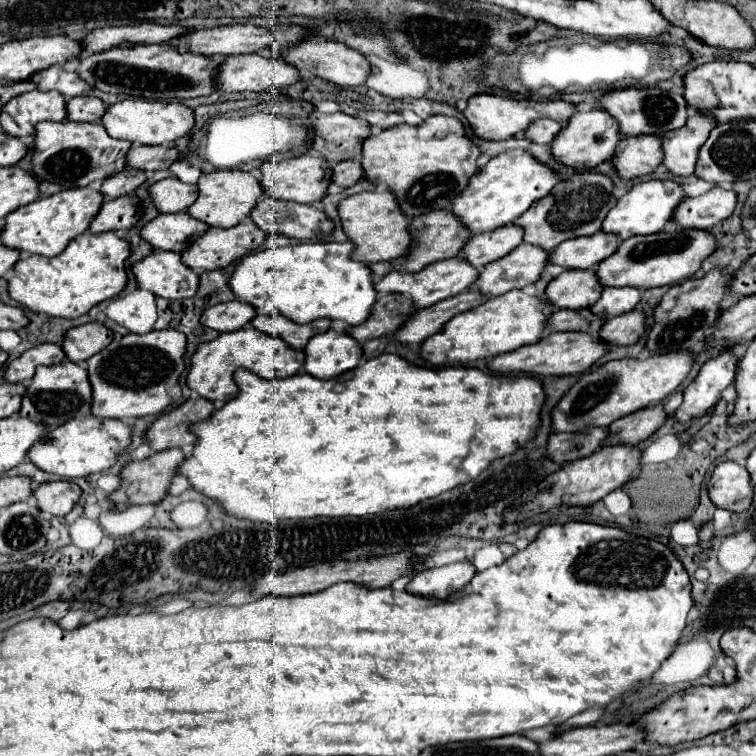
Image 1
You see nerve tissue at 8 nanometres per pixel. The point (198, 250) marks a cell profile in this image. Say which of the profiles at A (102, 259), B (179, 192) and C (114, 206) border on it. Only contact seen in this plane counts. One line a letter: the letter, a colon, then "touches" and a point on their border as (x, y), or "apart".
A: apart
B: apart
C: apart

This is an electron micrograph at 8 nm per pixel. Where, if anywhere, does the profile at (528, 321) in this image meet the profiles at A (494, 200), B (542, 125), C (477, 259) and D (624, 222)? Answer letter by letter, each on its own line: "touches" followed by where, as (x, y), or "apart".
A: apart
B: apart
C: apart
D: apart

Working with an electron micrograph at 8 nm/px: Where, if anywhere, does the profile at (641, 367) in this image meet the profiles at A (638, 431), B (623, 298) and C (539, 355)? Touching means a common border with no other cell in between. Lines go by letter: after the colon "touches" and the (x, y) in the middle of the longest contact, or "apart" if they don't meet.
A: touches (634, 411)
B: apart
C: touches (585, 372)

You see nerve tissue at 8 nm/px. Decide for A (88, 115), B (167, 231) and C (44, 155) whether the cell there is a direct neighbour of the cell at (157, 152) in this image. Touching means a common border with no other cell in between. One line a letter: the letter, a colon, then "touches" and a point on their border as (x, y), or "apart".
A: apart
B: apart
C: touches (126, 155)

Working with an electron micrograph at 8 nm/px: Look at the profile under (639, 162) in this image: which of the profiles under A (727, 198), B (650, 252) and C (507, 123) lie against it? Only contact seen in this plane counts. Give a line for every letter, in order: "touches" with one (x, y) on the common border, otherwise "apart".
A: apart
B: apart
C: apart

